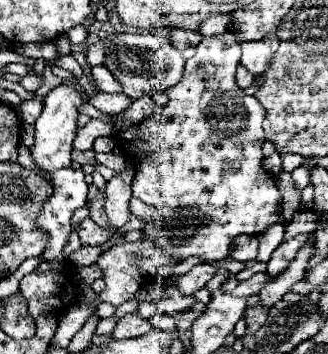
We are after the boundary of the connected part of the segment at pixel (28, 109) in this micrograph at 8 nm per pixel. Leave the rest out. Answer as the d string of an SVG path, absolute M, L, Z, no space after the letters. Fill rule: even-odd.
M36 91L32 99L20 103L18 115L20 115L22 123L30 123L30 121L36 121L36 119L38 119L38 115L40 115L40 111L42 111L42 99L44 99L44 97Z

